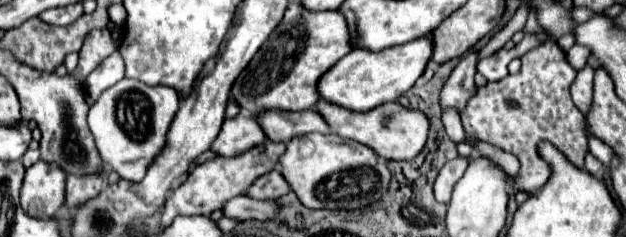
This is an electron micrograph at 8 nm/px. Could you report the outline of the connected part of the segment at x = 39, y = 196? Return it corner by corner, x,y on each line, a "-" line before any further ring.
36,162
26,170
20,206
32,218
52,218
64,202
64,182
66,174
58,166
46,166
46,162

